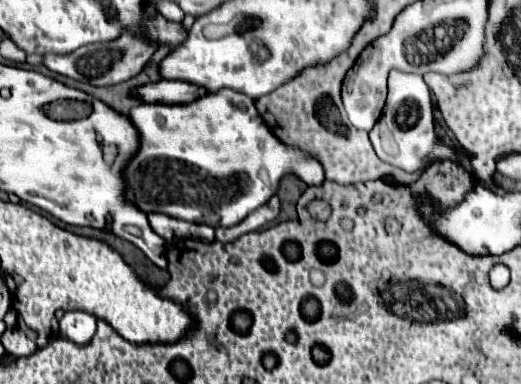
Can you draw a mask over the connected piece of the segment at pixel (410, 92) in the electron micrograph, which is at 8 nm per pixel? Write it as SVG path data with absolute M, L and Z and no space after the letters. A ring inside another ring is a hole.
M398 70L390 72L388 100L386 100L380 120L370 130L370 142L382 162L402 168L406 172L414 172L414 170L422 168L422 160L426 156L430 156L432 162L446 160L446 158L454 160L454 150L444 146L436 138L430 90L418 74L406 74L406 72L398 72Z

